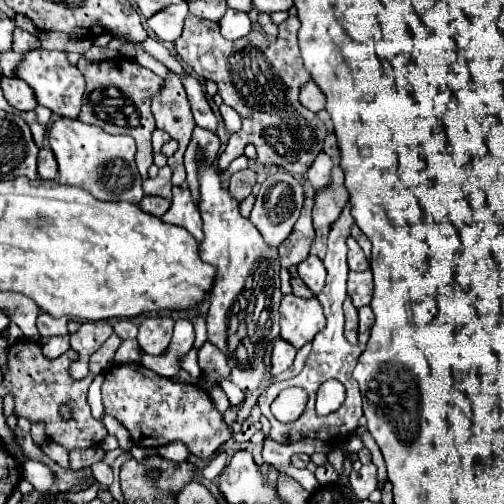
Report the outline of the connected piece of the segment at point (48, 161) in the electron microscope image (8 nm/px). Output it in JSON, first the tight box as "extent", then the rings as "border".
{"extent":[38,146,58,180],"border":[[[44,146],[38,154],[38,176],[43,180],[55,180],[58,174],[58,164],[48,146]]]}

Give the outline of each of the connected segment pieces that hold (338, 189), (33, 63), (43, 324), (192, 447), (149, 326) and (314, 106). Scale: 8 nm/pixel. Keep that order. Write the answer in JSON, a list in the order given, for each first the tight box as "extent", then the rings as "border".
[{"extent":[310,166,348,258],"border":[[[334,166],[330,172],[330,184],[320,188],[314,196],[314,228],[316,228],[316,238],[312,242],[310,254],[324,258],[326,254],[326,242],[328,242],[328,232],[338,220],[342,208],[348,204],[348,192],[344,188],[344,172],[340,166]]]},{"extent":[14,48,84,118],"border":[[[44,48],[24,52],[14,74],[34,90],[38,104],[68,118],[76,118],[80,114],[82,96],[84,96],[84,76],[82,72],[78,72],[76,66],[68,62],[66,52],[48,52]]]},{"extent":[38,312,68,336],"border":[[[40,312],[38,330],[42,336],[64,336],[68,334],[68,318],[52,318],[50,314]]]},{"extent":[102,364,230,458],"border":[[[120,364],[110,368],[104,374],[104,382],[102,382],[102,402],[104,402],[104,412],[114,416],[116,420],[120,420],[126,430],[132,436],[132,442],[136,446],[142,448],[158,448],[162,444],[168,442],[184,442],[188,444],[188,450],[200,458],[210,458],[220,444],[224,444],[230,436],[230,430],[224,422],[224,418],[218,414],[218,410],[214,408],[210,396],[206,390],[194,386],[194,384],[184,384],[184,382],[176,382],[172,378],[166,376],[158,376],[146,368],[142,368],[140,364]]]},{"extent":[138,316,174,354],"border":[[[170,316],[144,318],[138,332],[138,344],[146,354],[160,354],[166,350],[172,336],[174,320]]]},{"extent":[300,80,324,112],"border":[[[310,80],[306,82],[302,88],[300,88],[300,102],[304,104],[304,108],[312,110],[312,112],[318,112],[324,108],[324,94],[320,92],[320,88]]]}]

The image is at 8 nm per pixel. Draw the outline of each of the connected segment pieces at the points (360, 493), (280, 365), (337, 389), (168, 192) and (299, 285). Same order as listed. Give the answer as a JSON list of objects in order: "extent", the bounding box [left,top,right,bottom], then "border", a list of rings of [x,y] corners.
[{"extent":[349,463,378,500],"border":[[[373,463],[363,465],[359,471],[352,471],[349,482],[358,500],[366,500],[378,488],[377,468]]]},{"extent":[272,338,296,376],"border":[[[278,338],[272,350],[272,374],[276,376],[286,368],[290,368],[294,362],[294,356],[296,356],[296,348],[292,344],[286,344],[286,340]]]},{"extent":[316,380,344,414],"border":[[[328,380],[322,384],[322,388],[318,388],[316,408],[320,410],[320,414],[330,414],[330,412],[334,412],[334,408],[340,406],[342,400],[344,400],[342,384],[336,380]]]},{"extent":[142,166,172,200],"border":[[[164,166],[160,168],[158,176],[152,180],[144,180],[142,182],[142,188],[144,188],[144,194],[154,194],[154,196],[162,196],[166,200],[172,200],[172,172],[170,172],[170,166]]]},{"extent":[290,266,312,296],"border":[[[290,266],[290,276],[292,276],[292,292],[296,294],[296,296],[312,296],[312,292],[304,286],[304,282],[300,280],[300,276],[298,276],[298,272],[296,272],[296,266]]]}]

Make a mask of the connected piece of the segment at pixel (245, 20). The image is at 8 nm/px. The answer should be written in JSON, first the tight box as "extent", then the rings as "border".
{"extent":[220,10,250,40],"border":[[[226,10],[226,14],[220,20],[220,30],[222,36],[226,40],[238,40],[242,36],[246,36],[246,32],[250,32],[250,18],[246,12],[238,12],[238,10]]]}

